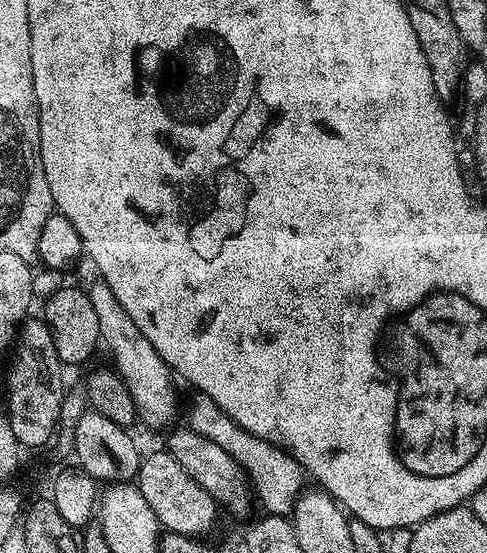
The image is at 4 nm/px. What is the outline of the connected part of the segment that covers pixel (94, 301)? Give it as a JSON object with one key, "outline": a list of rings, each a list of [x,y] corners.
{"outline":[[[98,281],[88,288],[91,306],[95,308],[95,318],[99,320],[101,343],[109,350],[112,366],[127,385],[131,401],[137,410],[136,418],[149,427],[165,427],[177,415],[177,391],[173,388],[175,376],[168,365],[155,353],[155,345],[139,333],[135,321],[127,317],[127,309],[119,305],[115,293],[104,281]]]}

